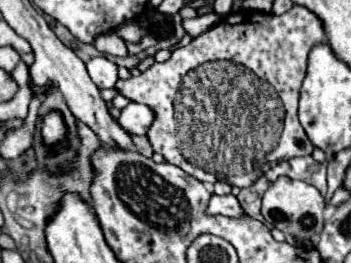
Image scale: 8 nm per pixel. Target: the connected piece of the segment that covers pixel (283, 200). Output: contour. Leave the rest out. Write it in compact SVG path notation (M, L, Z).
M279 177L275 183L269 185L269 189L263 195L263 207L261 207L261 213L269 227L275 227L285 235L293 235L299 241L317 241L317 237L321 235L321 227L325 225L323 211L325 211L325 199L317 191L317 187L289 177Z

